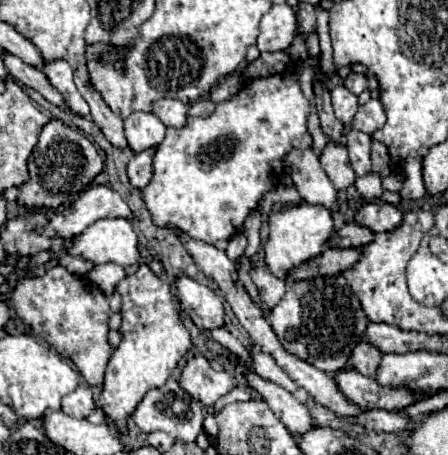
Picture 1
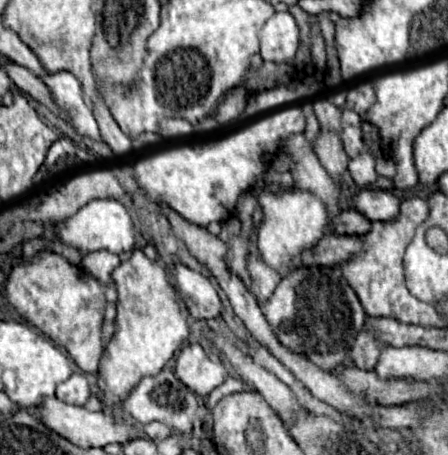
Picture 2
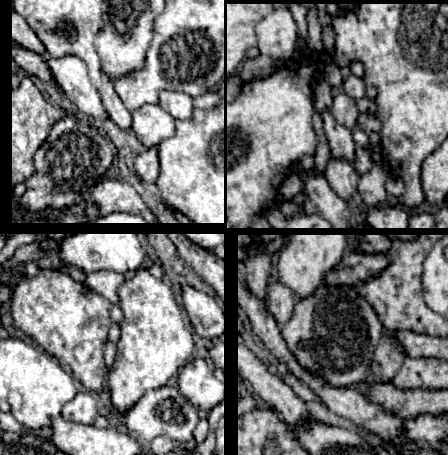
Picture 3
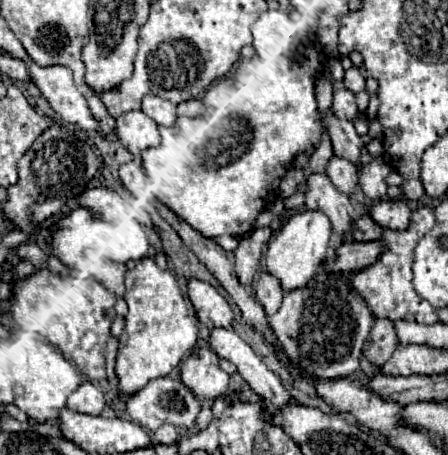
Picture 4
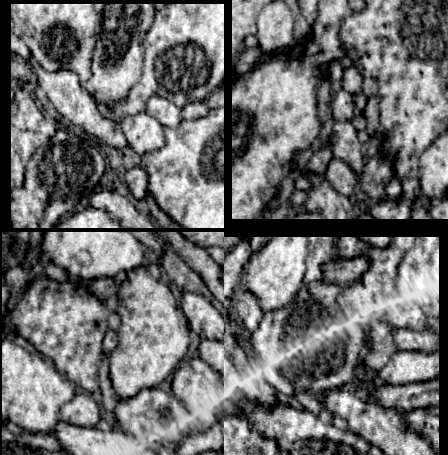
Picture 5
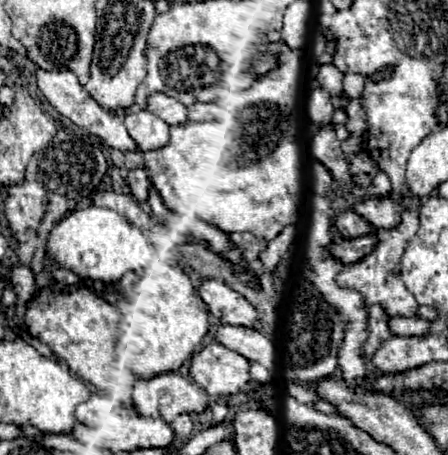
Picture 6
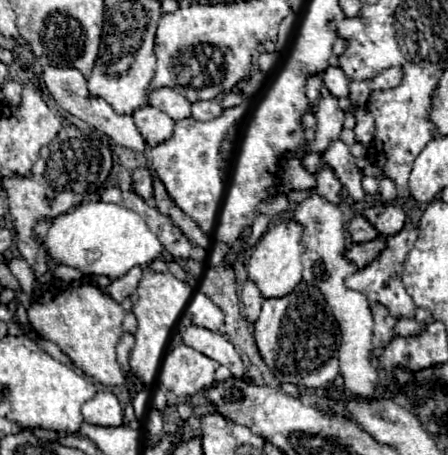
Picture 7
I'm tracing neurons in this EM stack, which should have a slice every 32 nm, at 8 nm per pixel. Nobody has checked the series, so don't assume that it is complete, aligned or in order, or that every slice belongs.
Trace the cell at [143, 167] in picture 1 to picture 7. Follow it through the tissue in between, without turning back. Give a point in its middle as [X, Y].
[142, 179]

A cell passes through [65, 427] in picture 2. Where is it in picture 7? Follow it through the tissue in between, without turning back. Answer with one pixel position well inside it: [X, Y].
[127, 445]

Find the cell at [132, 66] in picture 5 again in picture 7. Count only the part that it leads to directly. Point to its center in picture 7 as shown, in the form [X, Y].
[124, 70]

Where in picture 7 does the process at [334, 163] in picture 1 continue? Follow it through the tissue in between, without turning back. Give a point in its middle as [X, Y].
[330, 189]

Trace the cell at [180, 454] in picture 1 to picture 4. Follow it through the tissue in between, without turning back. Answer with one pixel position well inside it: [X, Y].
[168, 454]

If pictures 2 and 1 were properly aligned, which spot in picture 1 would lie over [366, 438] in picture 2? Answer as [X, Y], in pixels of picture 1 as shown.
[368, 443]

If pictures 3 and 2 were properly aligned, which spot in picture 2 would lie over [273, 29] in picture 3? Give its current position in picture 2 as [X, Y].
[275, 34]

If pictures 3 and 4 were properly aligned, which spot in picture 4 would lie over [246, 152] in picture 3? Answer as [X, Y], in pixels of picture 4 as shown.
[247, 145]

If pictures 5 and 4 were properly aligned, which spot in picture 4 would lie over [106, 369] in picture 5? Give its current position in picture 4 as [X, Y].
[113, 357]

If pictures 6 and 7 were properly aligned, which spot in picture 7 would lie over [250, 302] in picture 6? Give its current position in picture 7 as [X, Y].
[215, 304]

